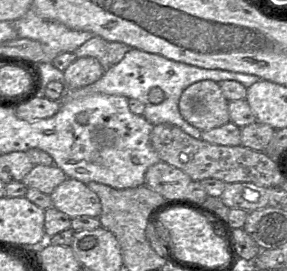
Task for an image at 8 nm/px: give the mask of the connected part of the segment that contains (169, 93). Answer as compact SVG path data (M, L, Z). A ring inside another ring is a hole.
M131 48L119 63L108 67L101 78L96 82L78 89L68 89L64 85L64 95L60 100L56 101L60 101L61 107L62 103L94 94L119 95L133 98L144 104L144 113L142 116L152 125L171 124L179 127L191 137L201 139L202 131L189 124L181 116L178 104L182 92L191 84L202 80L212 80L215 82L232 80L237 81L248 88L261 79L251 74L231 72L221 69L204 69L170 60L158 54ZM154 87L160 88L164 93L164 100L157 105L150 103L148 99L149 91Z

